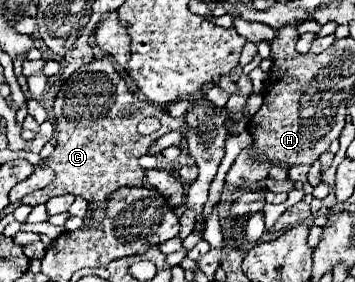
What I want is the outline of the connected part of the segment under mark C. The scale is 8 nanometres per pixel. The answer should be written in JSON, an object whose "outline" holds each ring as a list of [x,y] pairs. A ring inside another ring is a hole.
{"outline":[[[101,57],[95,59],[91,63],[81,65],[75,73],[71,73],[65,83],[61,85],[55,103],[53,103],[53,113],[55,113],[55,137],[57,137],[57,145],[55,151],[51,153],[51,157],[47,157],[43,161],[43,165],[49,165],[55,171],[55,179],[51,185],[47,185],[45,189],[39,189],[37,193],[25,195],[21,199],[21,203],[27,205],[39,205],[39,203],[47,203],[47,199],[55,197],[55,195],[63,195],[63,193],[71,193],[75,197],[83,197],[89,203],[93,203],[93,221],[101,223],[105,217],[105,205],[111,197],[111,193],[115,193],[119,187],[133,187],[133,177],[145,177],[141,165],[139,165],[139,157],[147,155],[151,145],[155,143],[161,135],[173,131],[173,129],[183,129],[185,127],[185,119],[183,117],[171,117],[169,111],[163,107],[149,101],[137,101],[127,85],[125,79],[115,71],[111,57]],[[155,115],[161,119],[161,127],[157,133],[143,136],[137,133],[137,123],[143,117]]]}

